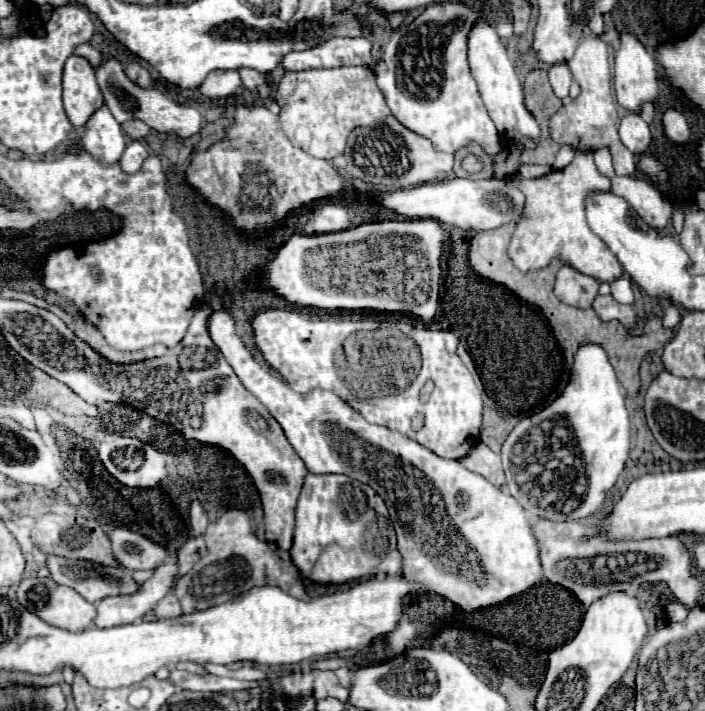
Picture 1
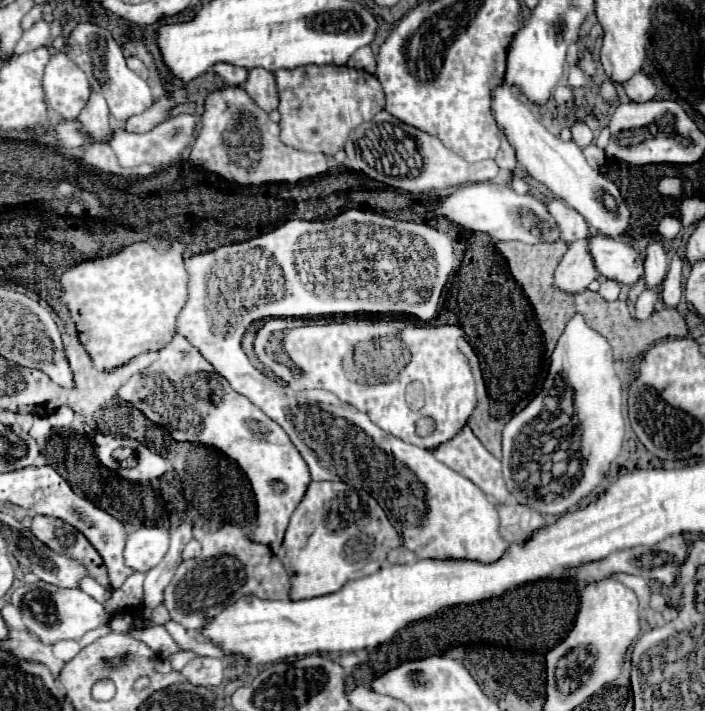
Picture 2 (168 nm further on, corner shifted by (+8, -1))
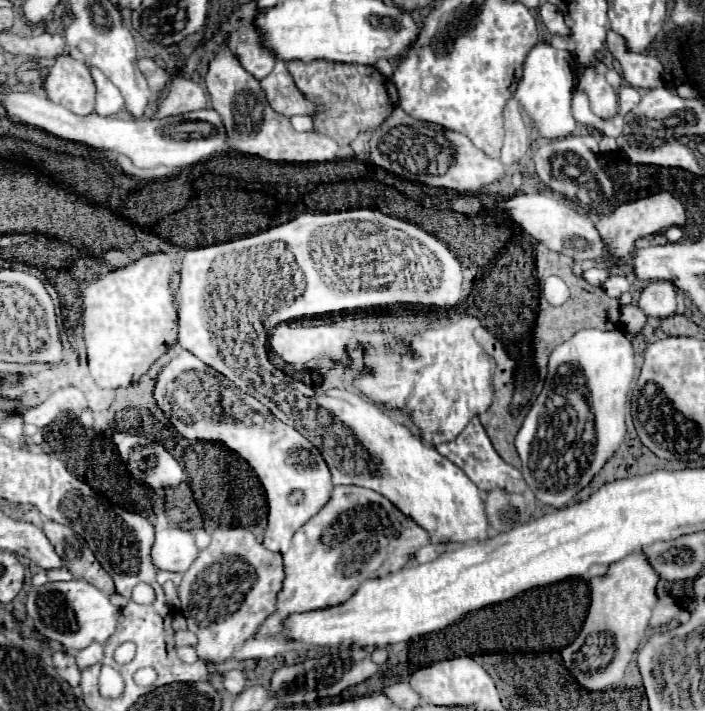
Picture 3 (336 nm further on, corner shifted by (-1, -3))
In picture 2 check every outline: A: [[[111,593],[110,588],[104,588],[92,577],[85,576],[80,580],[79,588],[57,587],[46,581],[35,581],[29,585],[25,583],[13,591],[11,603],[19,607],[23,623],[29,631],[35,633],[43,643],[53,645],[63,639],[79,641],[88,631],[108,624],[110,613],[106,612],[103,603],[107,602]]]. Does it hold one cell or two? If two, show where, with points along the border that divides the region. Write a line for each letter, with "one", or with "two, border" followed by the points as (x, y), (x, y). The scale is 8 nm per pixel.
A: two, border (79, 588), (91, 596), (102, 604)

